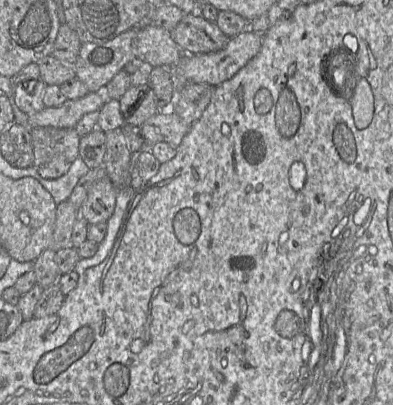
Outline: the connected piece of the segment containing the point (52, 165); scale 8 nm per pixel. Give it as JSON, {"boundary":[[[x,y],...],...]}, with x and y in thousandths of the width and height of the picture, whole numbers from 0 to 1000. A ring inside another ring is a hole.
{"boundary":[[[76,316],[87,378],[84,412],[112,442],[145,442],[168,430],[201,385],[206,336],[188,316]]]}

